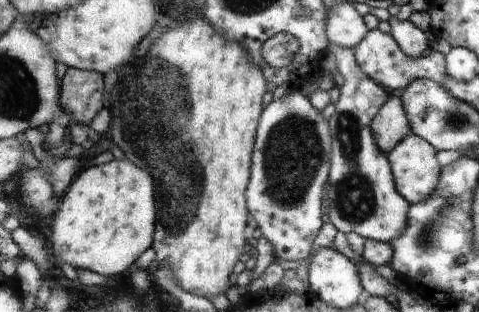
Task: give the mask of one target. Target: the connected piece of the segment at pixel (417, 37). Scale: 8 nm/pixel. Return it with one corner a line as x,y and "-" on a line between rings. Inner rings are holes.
391,16
388,22
391,25
390,34
407,57
419,59
433,47
425,37
425,32
410,20
399,21
399,19

